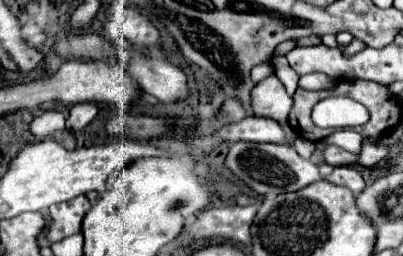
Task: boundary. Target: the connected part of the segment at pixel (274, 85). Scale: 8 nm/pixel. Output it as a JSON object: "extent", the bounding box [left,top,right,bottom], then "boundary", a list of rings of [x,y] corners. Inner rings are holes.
{"extent":[251,77,293,123],"boundary":[[[267,77],[267,81],[257,83],[251,97],[251,109],[255,115],[271,117],[279,123],[287,121],[293,99],[287,95],[283,83],[277,77]]]}

